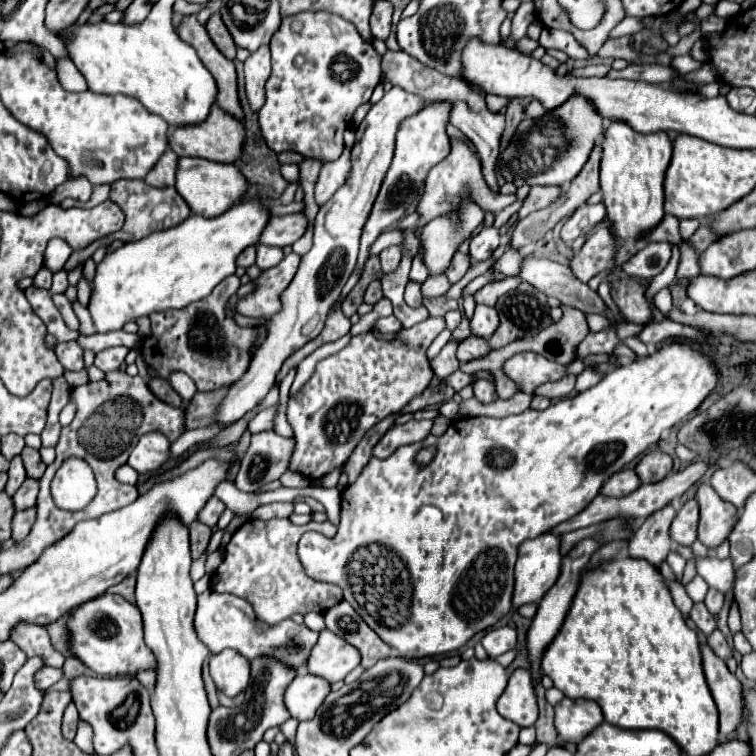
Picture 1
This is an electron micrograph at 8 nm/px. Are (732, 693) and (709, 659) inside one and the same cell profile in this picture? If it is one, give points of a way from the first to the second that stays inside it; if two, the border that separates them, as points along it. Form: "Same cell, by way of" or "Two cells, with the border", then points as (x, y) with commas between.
Same cell, by way of (722, 672)

